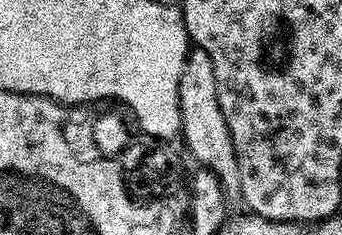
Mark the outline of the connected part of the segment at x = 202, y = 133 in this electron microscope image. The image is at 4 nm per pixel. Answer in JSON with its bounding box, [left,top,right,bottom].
[177,49,240,199]

